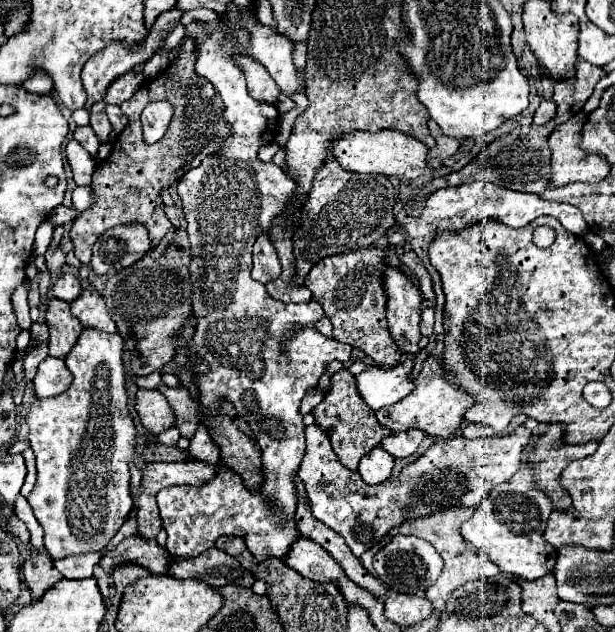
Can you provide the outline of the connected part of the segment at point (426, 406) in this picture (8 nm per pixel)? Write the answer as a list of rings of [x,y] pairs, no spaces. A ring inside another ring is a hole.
[[[428,357],[424,361],[424,367],[420,371],[420,375],[416,377],[416,389],[414,393],[410,393],[408,397],[404,397],[402,401],[384,407],[380,411],[376,411],[378,421],[392,429],[392,431],[408,431],[408,429],[420,429],[426,435],[432,437],[450,437],[462,423],[462,417],[466,413],[466,409],[474,403],[470,393],[462,393],[458,387],[450,385],[446,381],[446,371],[444,365],[438,363],[434,357]]]

